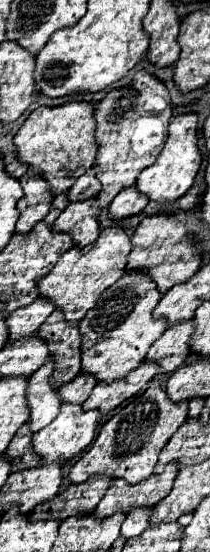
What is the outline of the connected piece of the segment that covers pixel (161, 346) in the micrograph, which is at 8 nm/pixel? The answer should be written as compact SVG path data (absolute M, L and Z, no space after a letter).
M185 321L183 325L171 325L149 349L145 361L155 361L159 373L173 373L189 357L189 339L193 335L193 323Z

